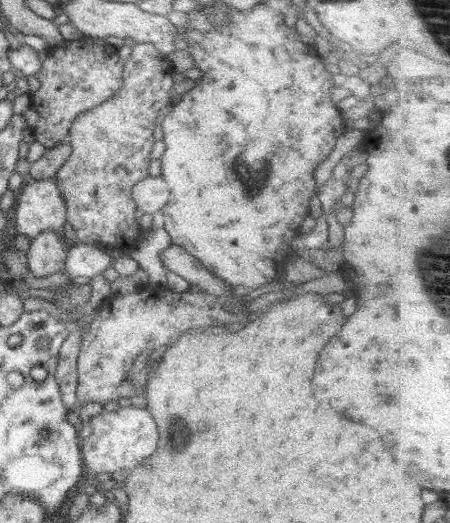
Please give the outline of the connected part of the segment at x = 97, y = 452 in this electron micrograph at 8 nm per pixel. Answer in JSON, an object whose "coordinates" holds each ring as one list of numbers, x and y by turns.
{"coordinates":[[133,405,118,407,115,411,103,410,95,415,83,429,80,451,85,467,94,473,129,473,145,458,150,457,158,443,158,429,152,414,145,408]]}

